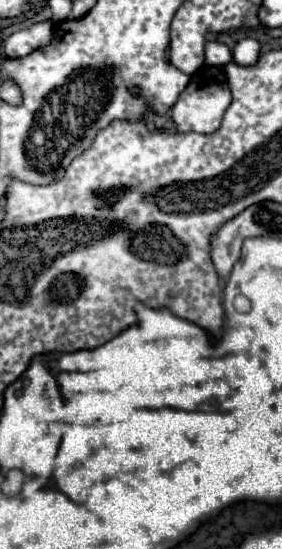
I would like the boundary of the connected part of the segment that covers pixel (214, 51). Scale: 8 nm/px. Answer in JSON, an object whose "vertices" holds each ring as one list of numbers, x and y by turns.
{"vertices":[[207,41,205,43,205,61,207,61,207,65,223,67,223,65,227,65,231,61,231,51,223,43]]}

